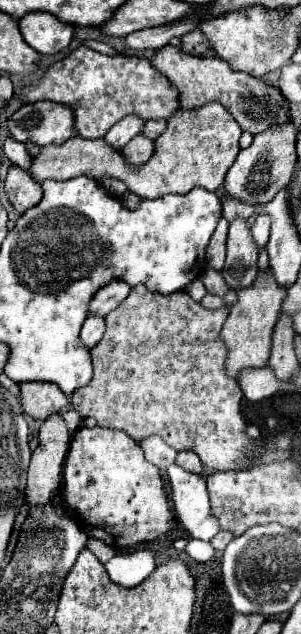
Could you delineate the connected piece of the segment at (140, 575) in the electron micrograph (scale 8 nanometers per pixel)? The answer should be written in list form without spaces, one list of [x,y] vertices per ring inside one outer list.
[[[136,550],[136,552],[116,554],[114,558],[110,558],[106,562],[110,580],[122,588],[138,586],[152,574],[154,568],[156,568],[156,564],[154,564],[152,550]]]

